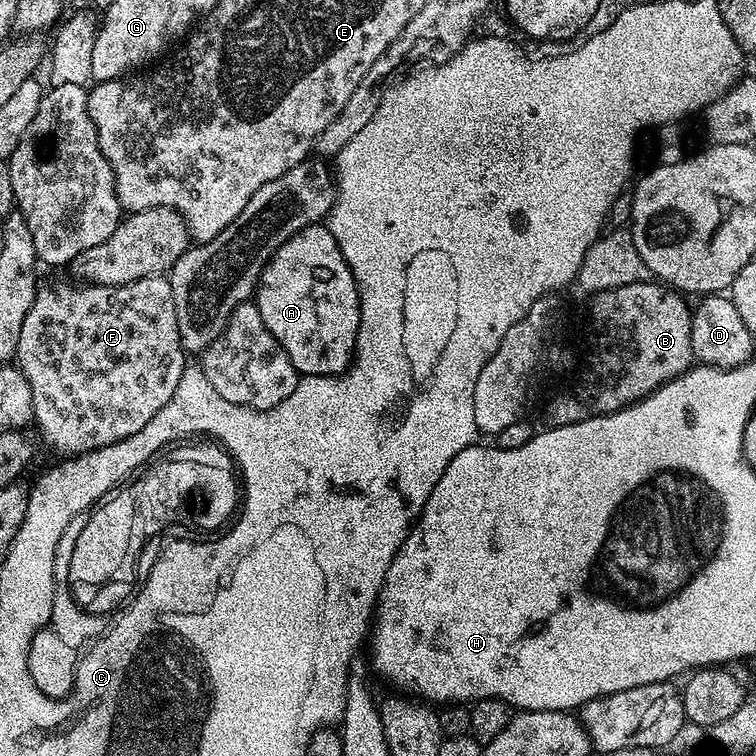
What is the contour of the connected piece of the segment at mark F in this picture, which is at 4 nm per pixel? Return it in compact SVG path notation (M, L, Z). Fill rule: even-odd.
M167 275L147 276L115 286L76 287L80 288L37 287L14 359L26 382L30 382L35 427L40 427L41 438L64 458L93 452L138 434L138 430L170 402L186 367L174 290Z

